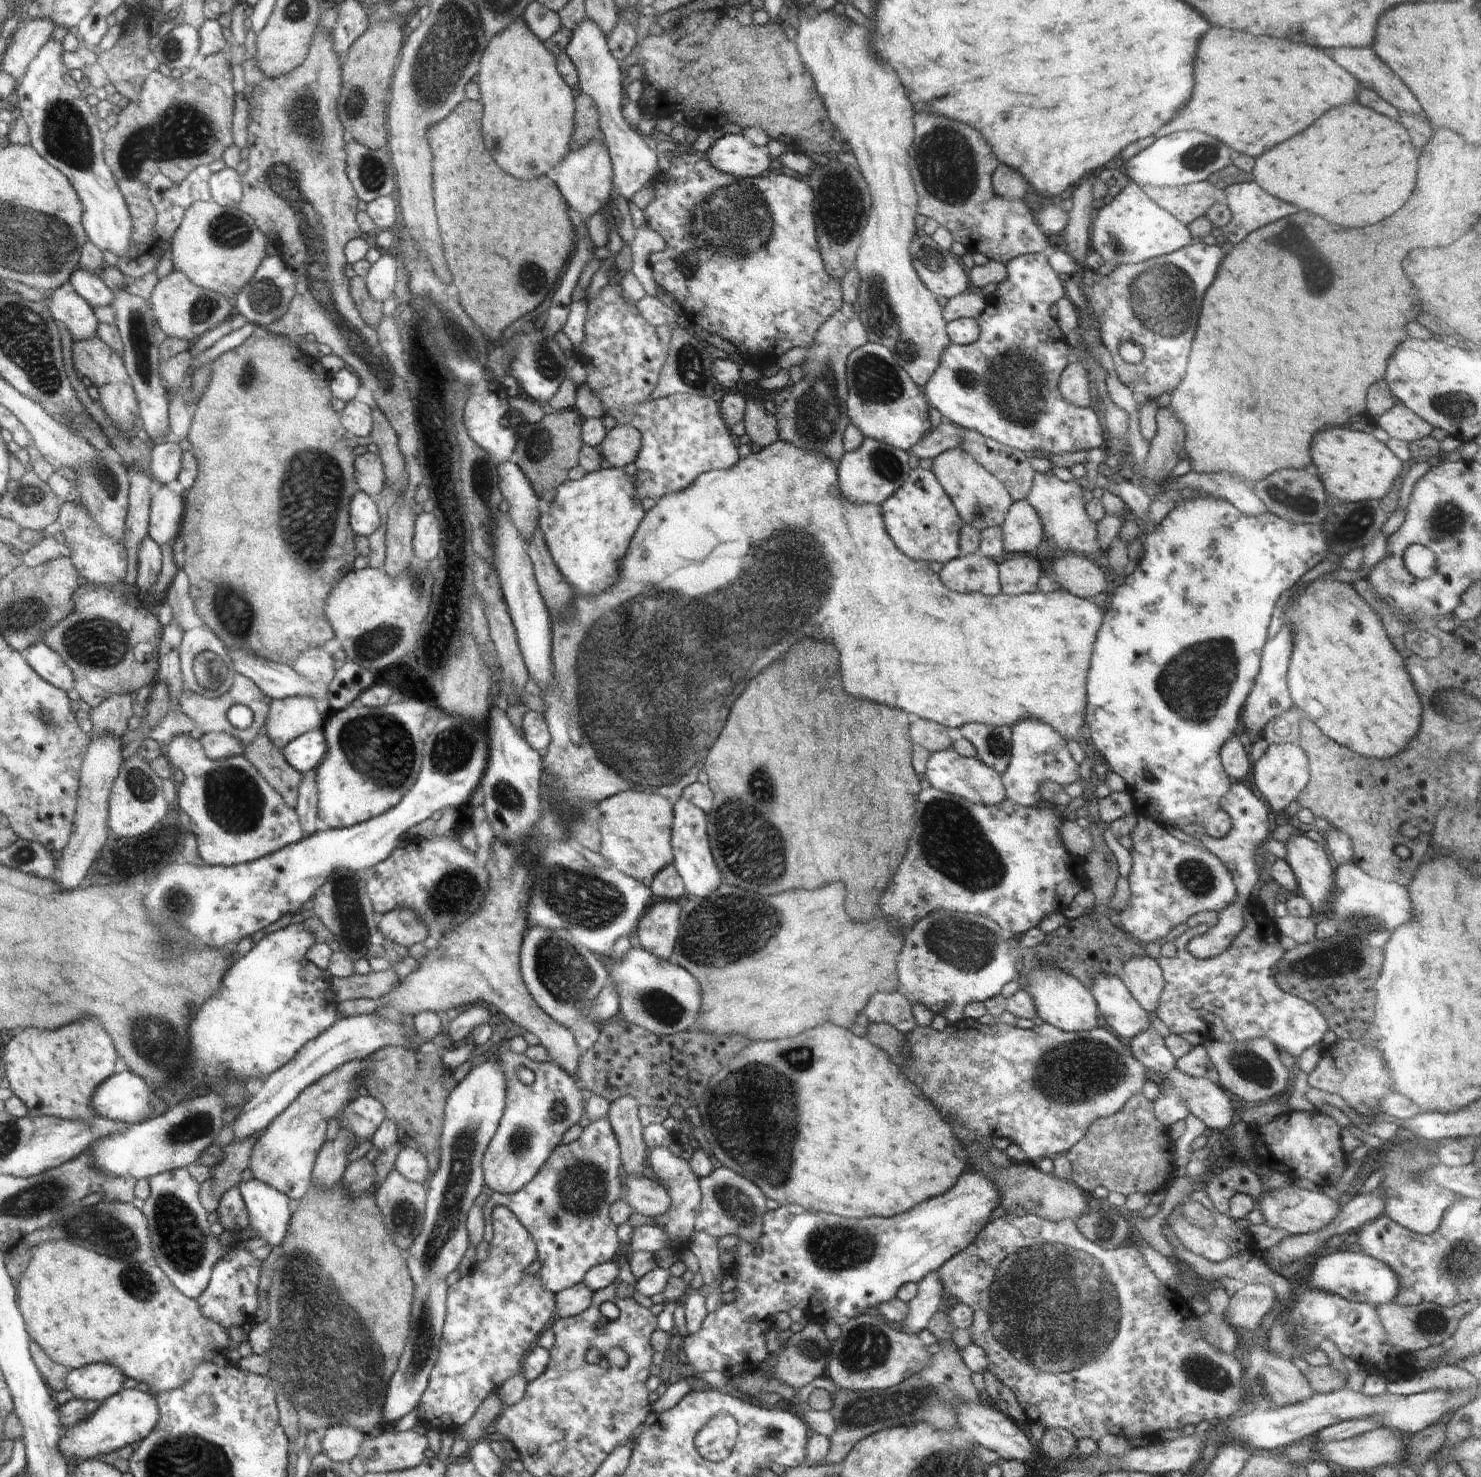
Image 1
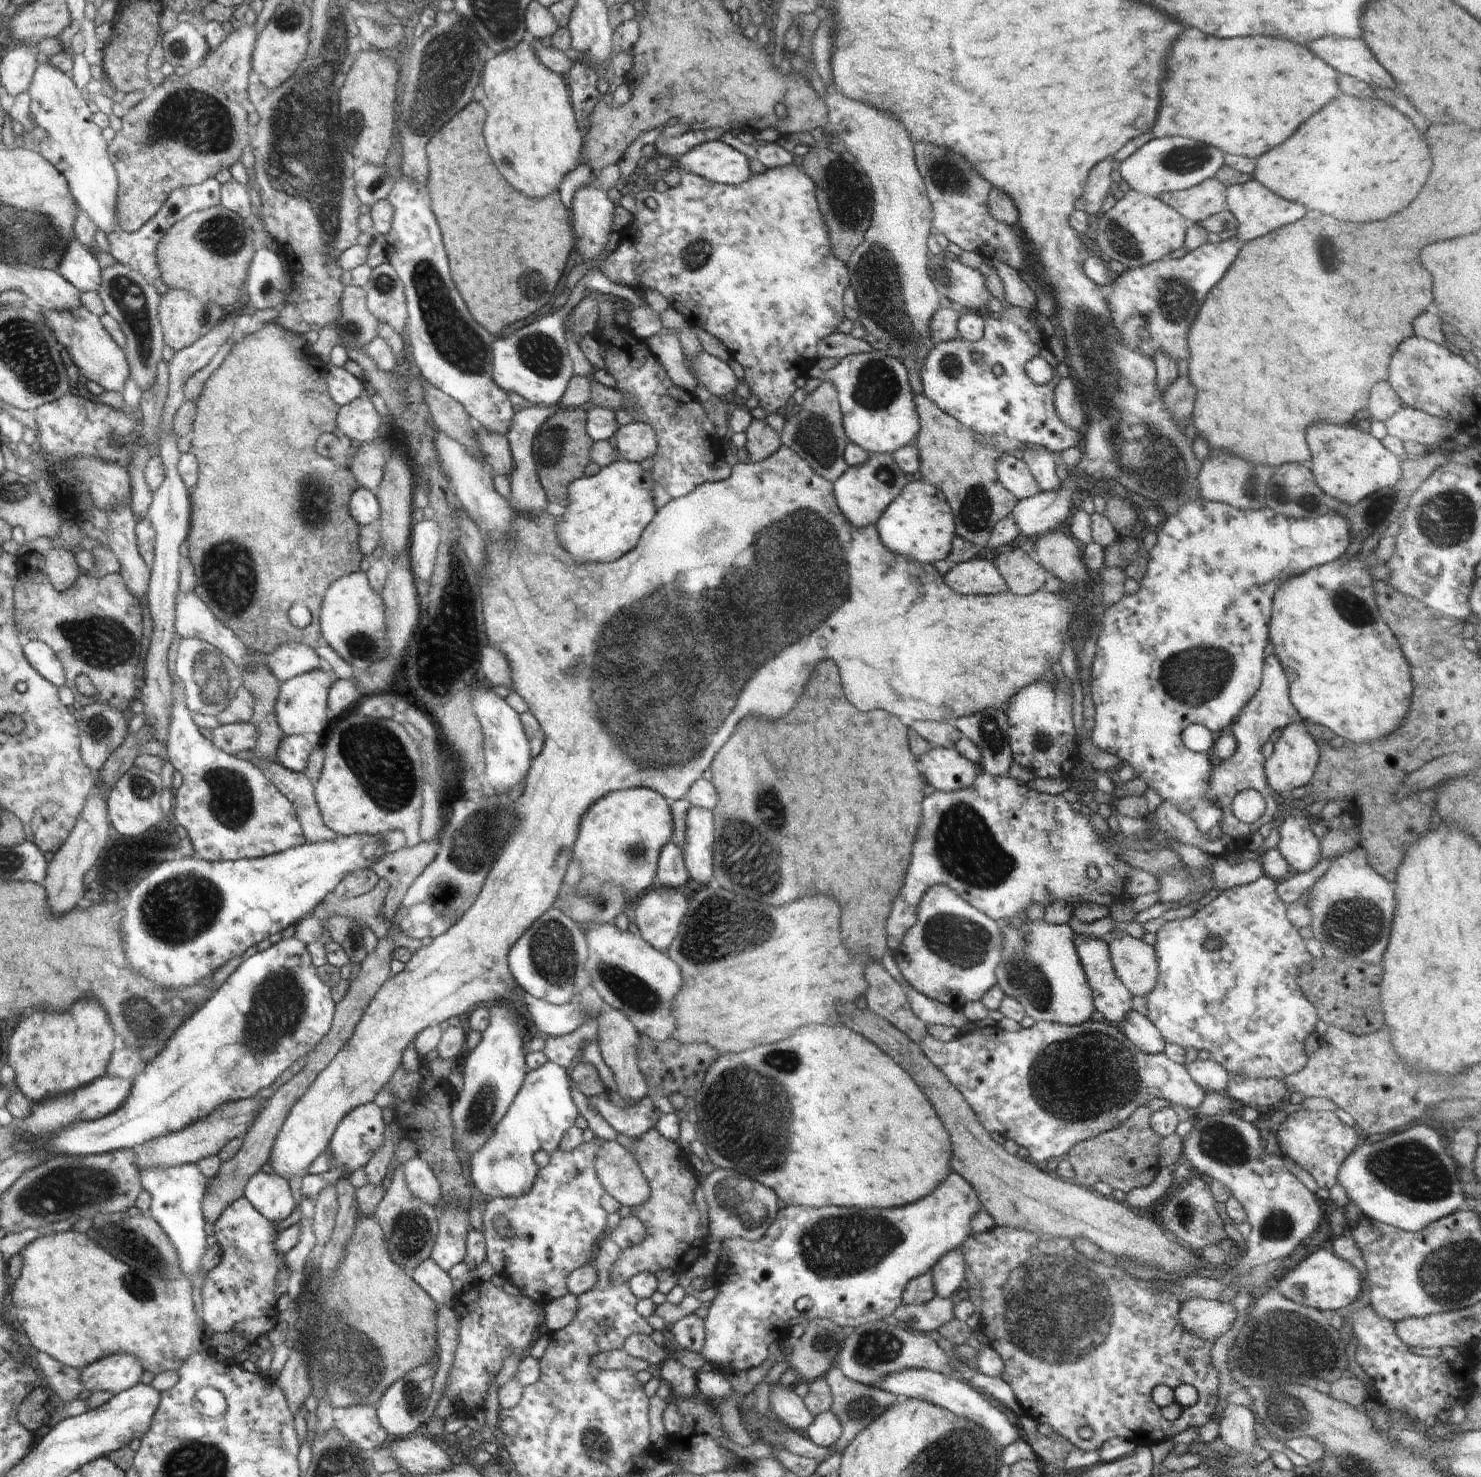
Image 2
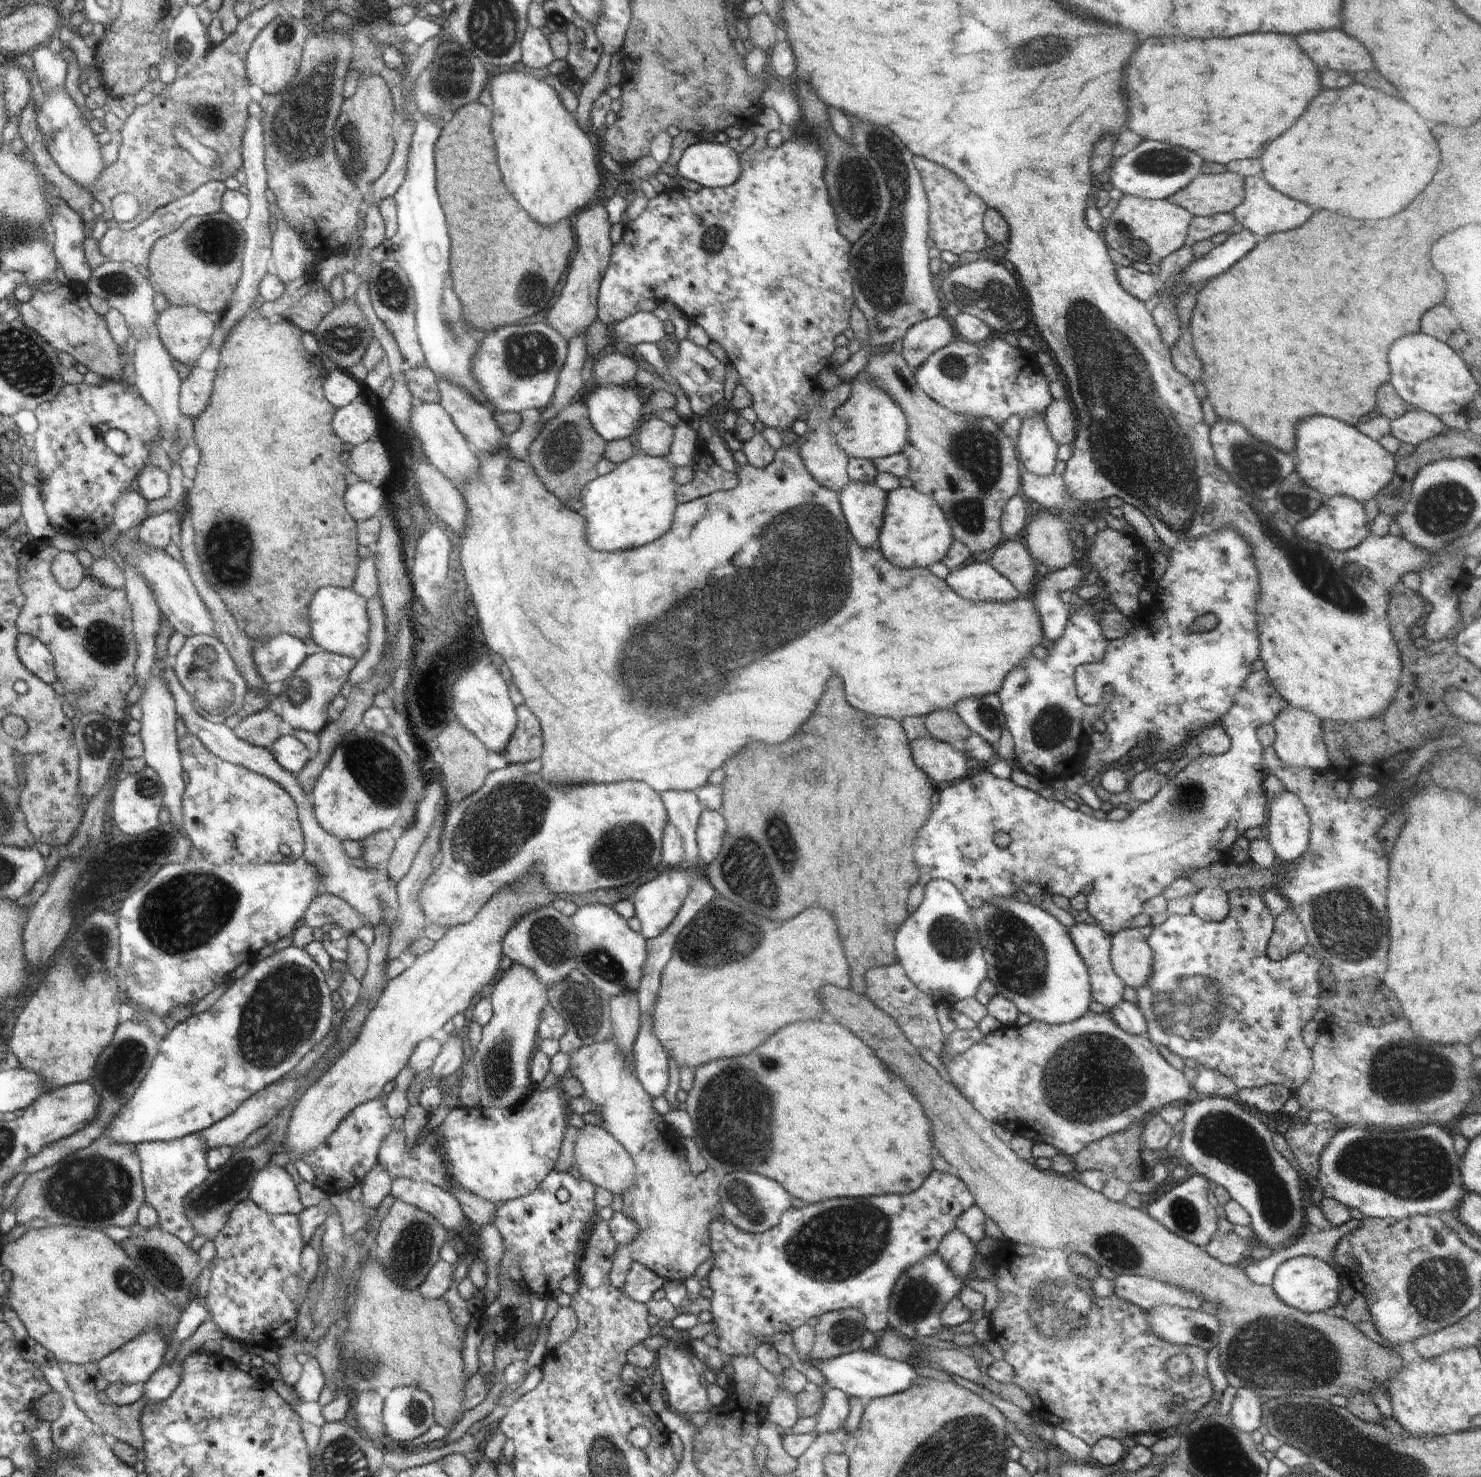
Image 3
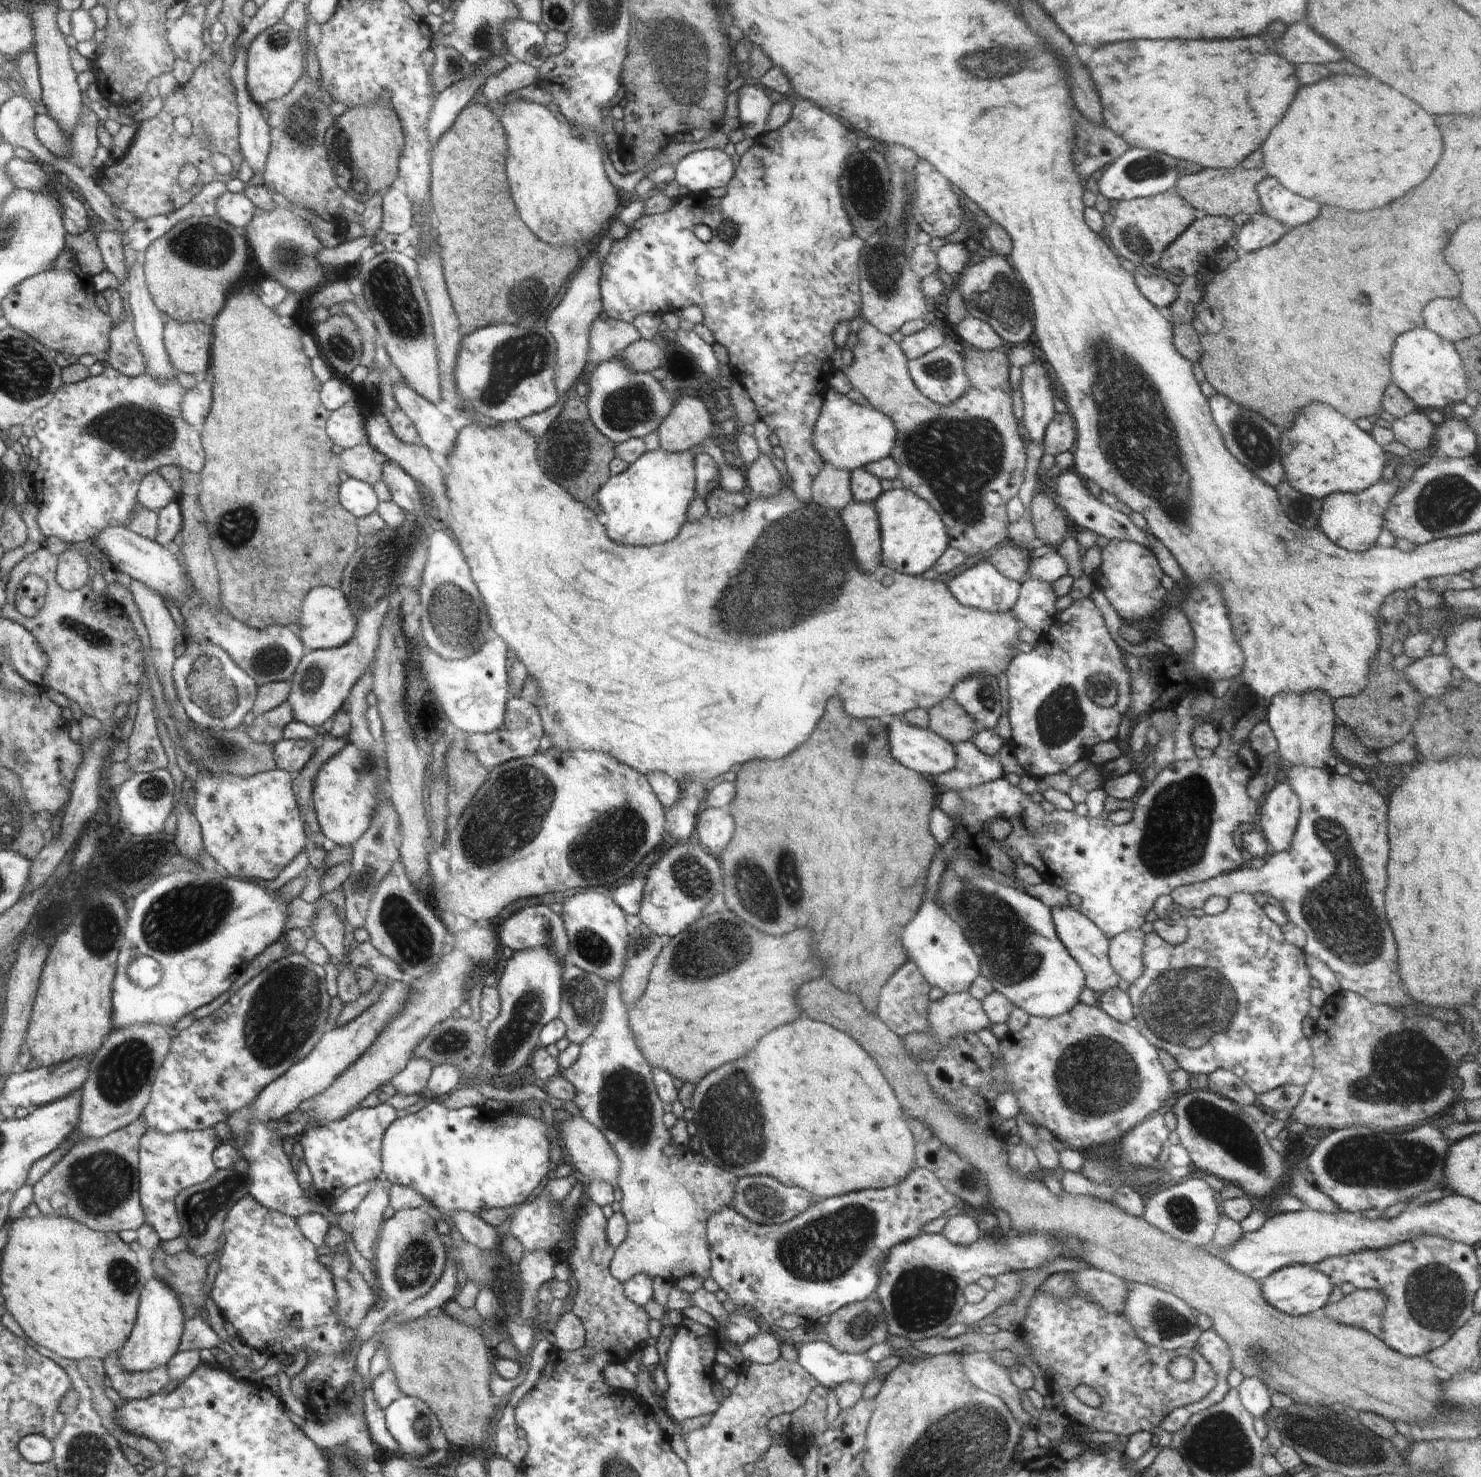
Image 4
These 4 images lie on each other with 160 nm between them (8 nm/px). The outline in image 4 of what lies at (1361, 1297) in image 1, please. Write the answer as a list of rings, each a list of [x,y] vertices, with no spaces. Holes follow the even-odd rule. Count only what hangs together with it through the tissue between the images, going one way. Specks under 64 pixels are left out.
[[[1290,1264],[1285,1268],[1280,1268],[1273,1274],[1270,1274],[1261,1283],[1262,1296],[1264,1300],[1274,1306],[1279,1312],[1290,1314],[1291,1316],[1305,1316],[1321,1312],[1329,1304],[1328,1299],[1333,1292],[1334,1282],[1318,1270],[1315,1266],[1308,1264]]]

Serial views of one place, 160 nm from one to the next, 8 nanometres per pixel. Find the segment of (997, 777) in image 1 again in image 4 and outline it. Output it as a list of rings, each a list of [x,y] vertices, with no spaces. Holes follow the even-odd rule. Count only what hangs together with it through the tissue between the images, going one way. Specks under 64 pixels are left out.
[[[900,716],[892,718],[887,726],[890,752],[906,768],[912,768],[912,770],[916,770],[916,772],[920,772],[920,774],[932,780],[936,776],[940,776],[940,774],[948,773],[948,770],[952,770],[956,766],[954,746],[944,738],[940,738],[938,734],[934,734],[929,728],[910,726]]]

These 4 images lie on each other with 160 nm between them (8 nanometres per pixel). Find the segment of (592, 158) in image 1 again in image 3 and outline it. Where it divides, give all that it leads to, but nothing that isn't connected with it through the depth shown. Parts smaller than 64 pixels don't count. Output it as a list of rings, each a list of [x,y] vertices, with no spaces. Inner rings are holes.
[[[602,203],[596,206],[588,206],[586,210],[578,212],[573,218],[573,226],[578,238],[578,251],[572,258],[571,270],[565,276],[564,288],[558,292],[556,304],[552,306],[548,314],[549,326],[555,327],[567,340],[580,336],[588,331],[588,326],[597,318],[599,312],[598,297],[602,276],[607,273],[610,261],[610,222],[608,212]]]

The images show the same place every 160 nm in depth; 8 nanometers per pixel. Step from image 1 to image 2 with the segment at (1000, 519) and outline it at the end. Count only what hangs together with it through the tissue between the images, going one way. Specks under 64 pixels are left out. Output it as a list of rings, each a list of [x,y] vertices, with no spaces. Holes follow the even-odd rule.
[[[913,394],[920,430],[912,444],[917,448],[922,481],[934,485],[944,494],[954,517],[956,536],[979,549],[986,547],[996,523],[1012,513],[1018,501],[997,475],[997,459],[1006,452],[998,452],[990,443],[979,441],[976,437],[982,434],[940,410],[926,395]]]

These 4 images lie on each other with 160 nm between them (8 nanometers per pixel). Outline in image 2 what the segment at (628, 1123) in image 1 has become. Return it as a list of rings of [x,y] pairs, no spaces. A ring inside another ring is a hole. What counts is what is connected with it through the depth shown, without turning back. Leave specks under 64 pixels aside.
[[[616,1009],[604,1010],[597,1016],[598,1038],[597,1047],[606,1063],[606,1066],[614,1073],[614,1078],[618,1088],[618,1094],[624,1100],[638,1100],[648,1095],[647,1082],[642,1070],[637,1067],[639,1059],[639,1030],[634,1023],[626,1016],[625,1012]]]

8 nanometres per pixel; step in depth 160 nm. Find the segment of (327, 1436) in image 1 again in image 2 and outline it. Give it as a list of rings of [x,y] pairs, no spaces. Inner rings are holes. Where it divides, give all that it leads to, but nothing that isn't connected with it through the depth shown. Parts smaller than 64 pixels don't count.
[[[357,1404],[346,1408],[342,1419],[335,1426],[355,1447],[373,1452],[391,1441],[380,1424],[377,1404]]]

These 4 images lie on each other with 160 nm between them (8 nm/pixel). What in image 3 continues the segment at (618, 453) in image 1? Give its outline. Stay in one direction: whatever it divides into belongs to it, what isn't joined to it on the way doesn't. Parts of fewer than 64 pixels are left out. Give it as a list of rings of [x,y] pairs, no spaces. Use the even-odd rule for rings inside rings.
[[[646,416],[637,429],[633,439],[642,454],[664,457],[673,444],[674,427],[656,417]]]

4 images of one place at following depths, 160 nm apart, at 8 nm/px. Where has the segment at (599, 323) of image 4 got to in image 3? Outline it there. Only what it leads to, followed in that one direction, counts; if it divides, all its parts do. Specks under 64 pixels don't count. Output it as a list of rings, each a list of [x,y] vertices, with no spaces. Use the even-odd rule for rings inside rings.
[[[638,311],[614,326],[614,339],[633,348],[643,342],[656,345],[665,336],[664,326],[662,320],[652,312]]]

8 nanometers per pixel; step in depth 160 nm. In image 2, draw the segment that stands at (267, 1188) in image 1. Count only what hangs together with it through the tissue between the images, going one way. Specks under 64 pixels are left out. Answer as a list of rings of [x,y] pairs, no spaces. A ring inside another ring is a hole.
[[[260,1170],[254,1174],[245,1186],[244,1197],[270,1221],[282,1222],[296,1206],[288,1182],[274,1172],[263,1173]]]

